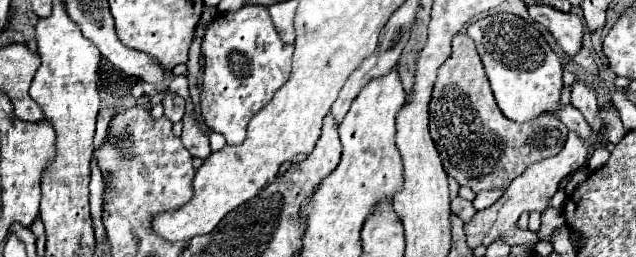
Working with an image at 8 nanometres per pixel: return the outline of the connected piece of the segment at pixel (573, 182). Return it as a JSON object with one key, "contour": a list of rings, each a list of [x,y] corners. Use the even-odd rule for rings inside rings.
{"contour":[[[588,166],[575,172],[574,175],[569,178],[569,181],[566,185],[566,194],[571,195],[575,191],[575,188],[577,188],[576,186],[579,186],[587,179],[589,173],[590,169]]]}

